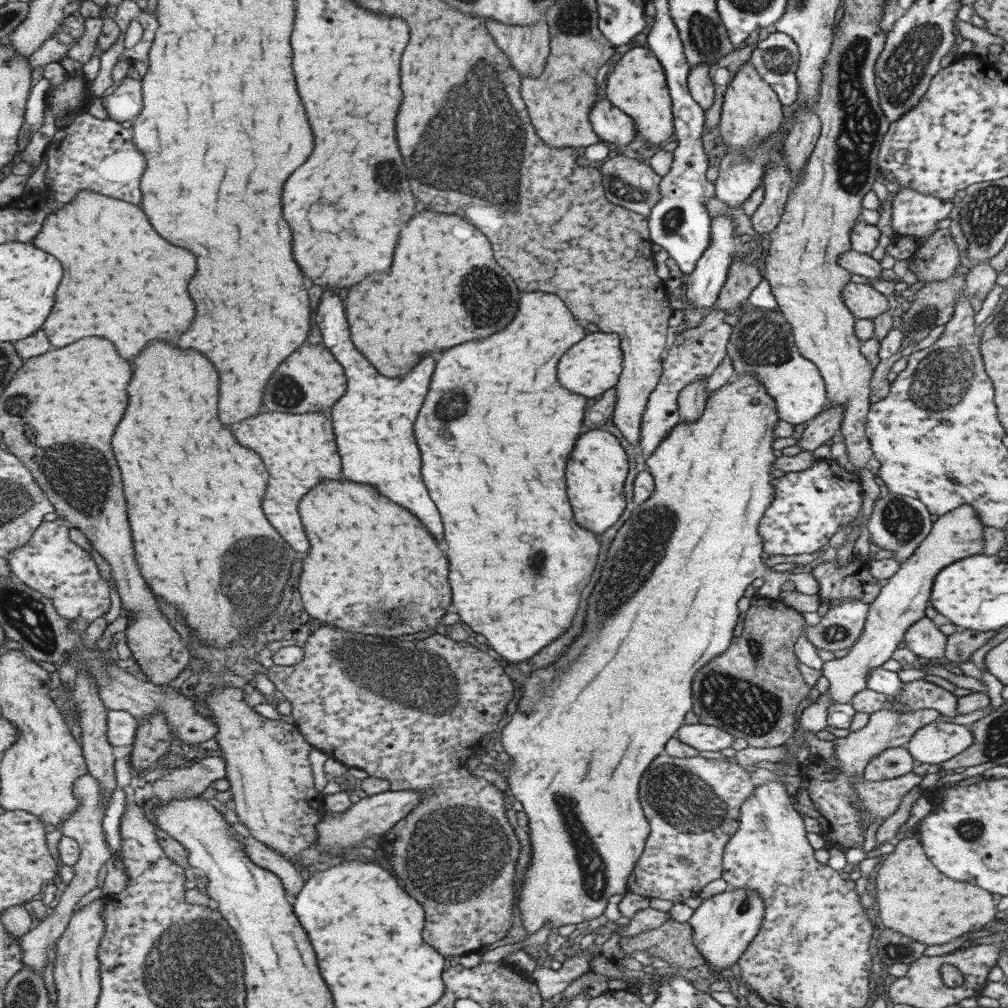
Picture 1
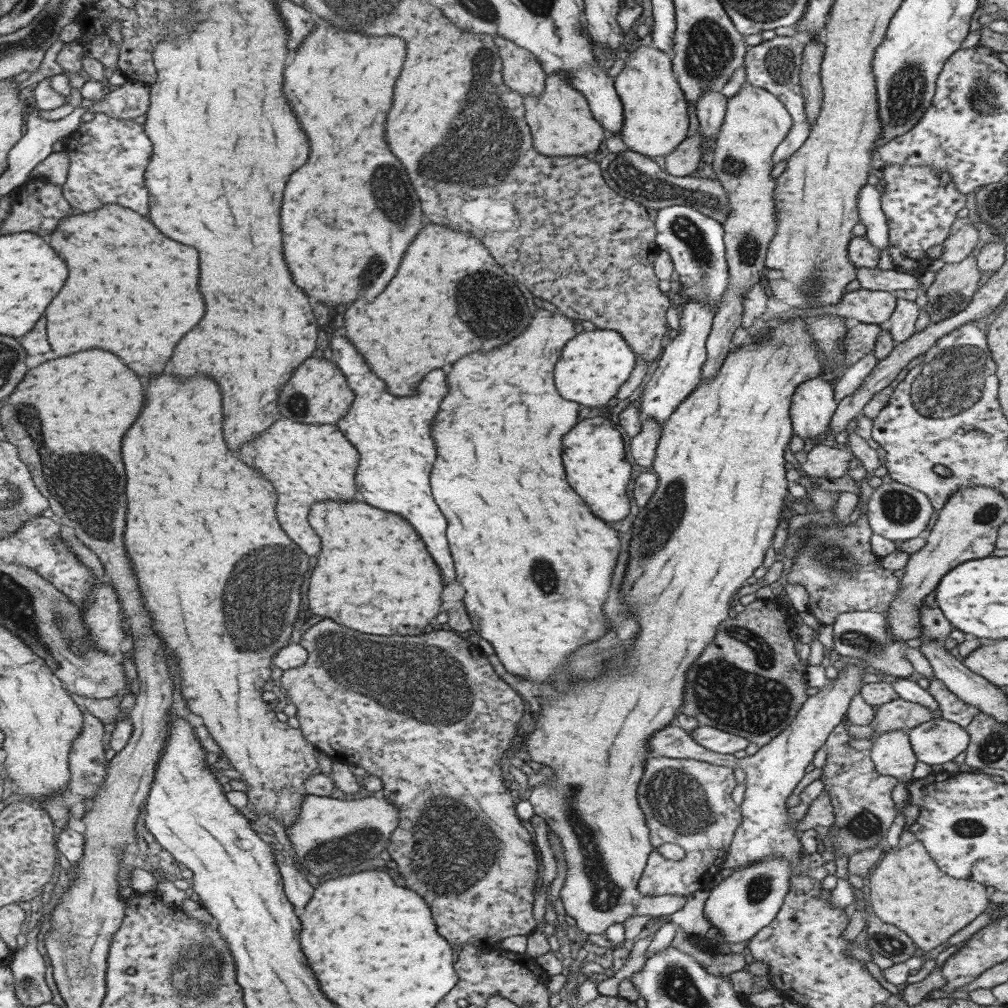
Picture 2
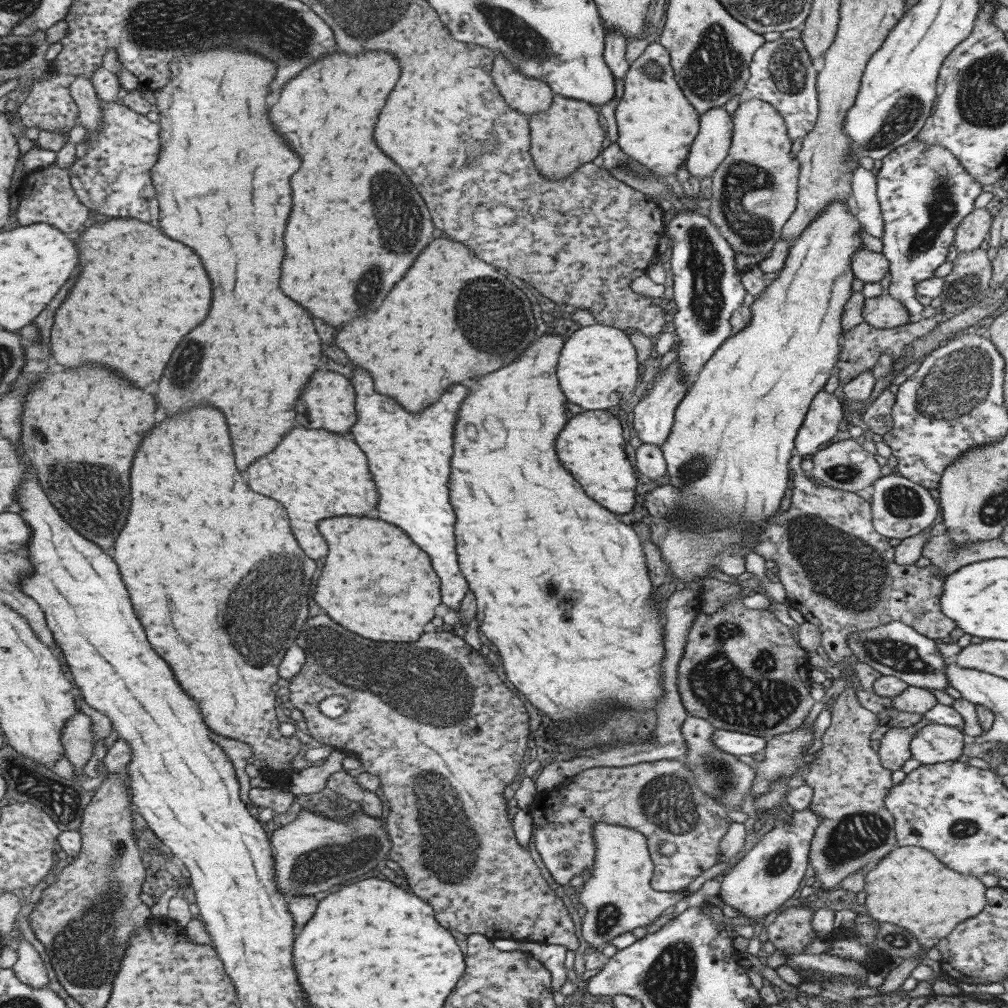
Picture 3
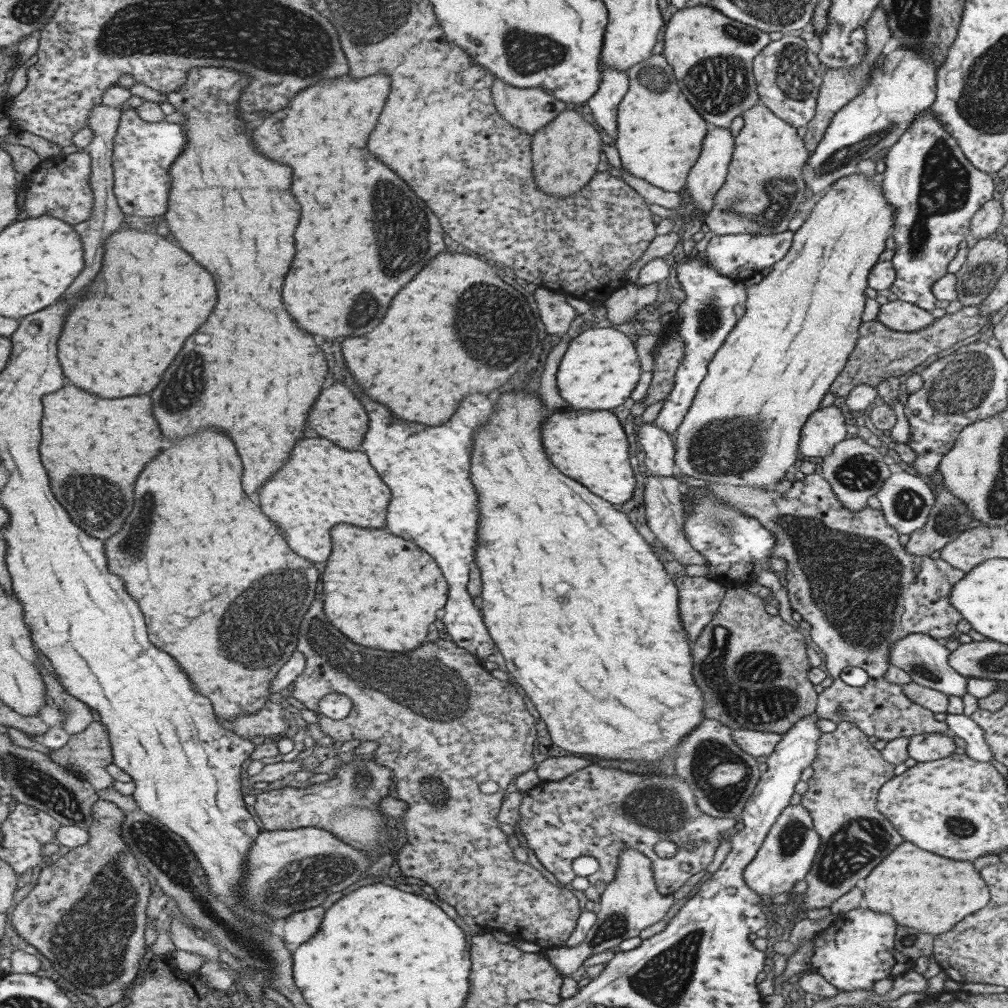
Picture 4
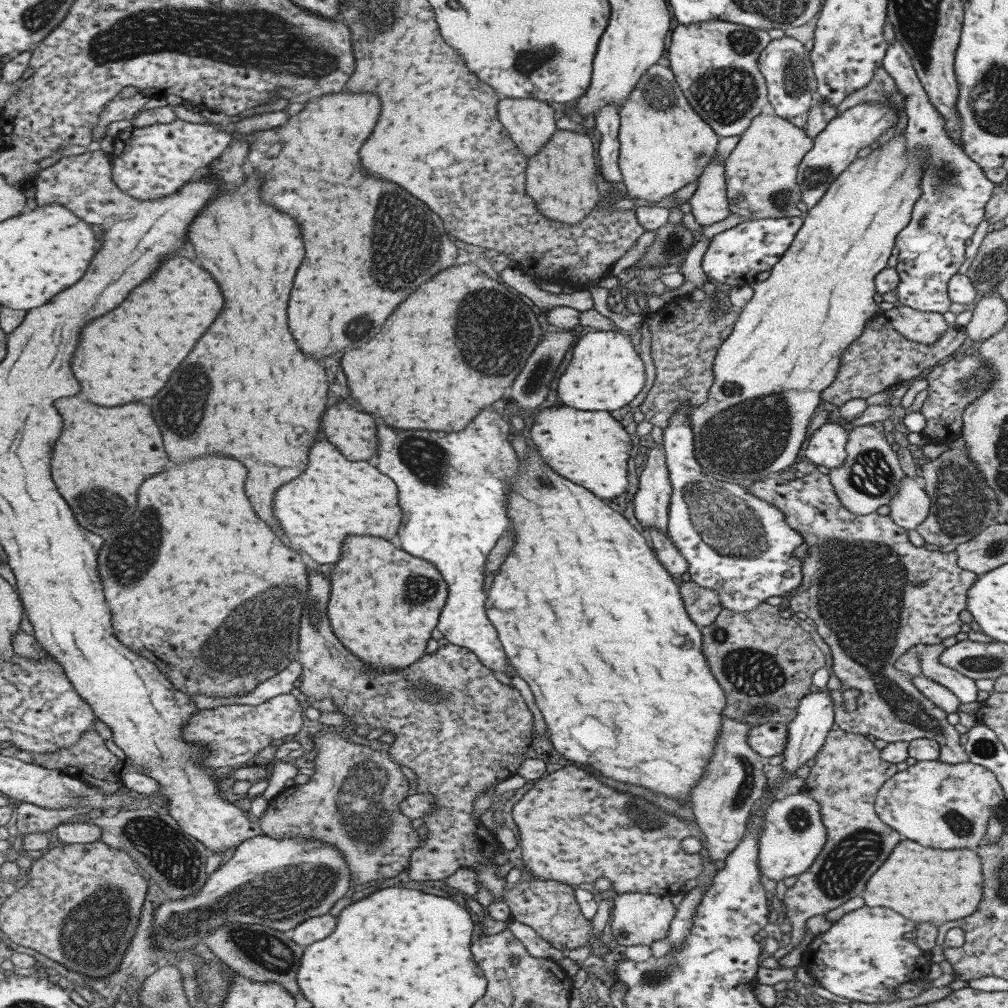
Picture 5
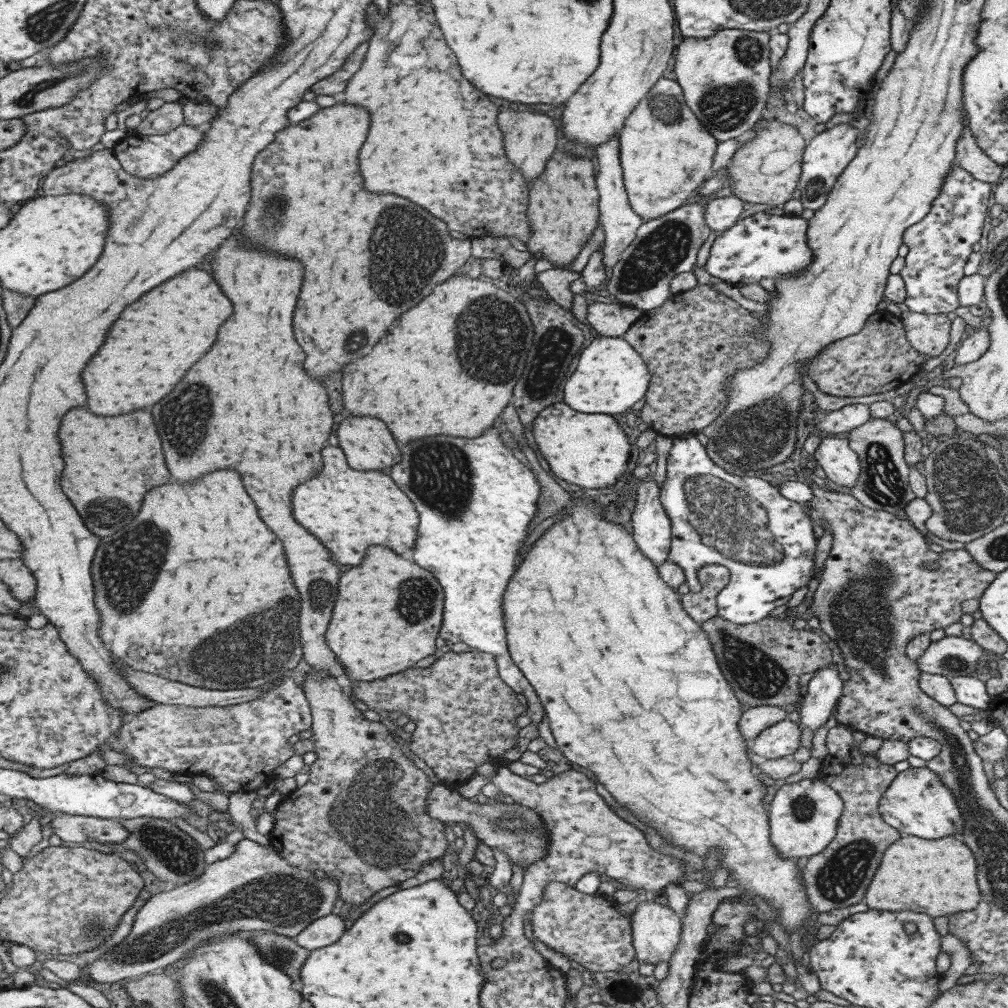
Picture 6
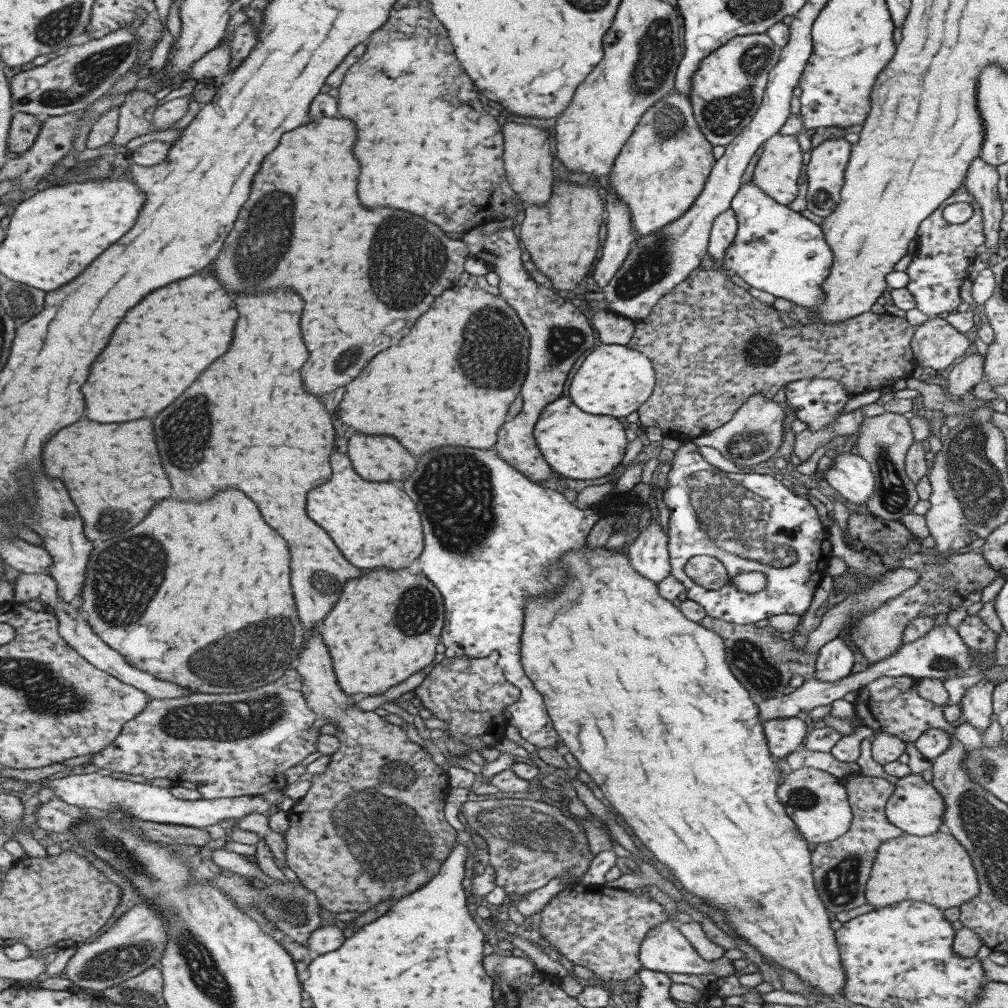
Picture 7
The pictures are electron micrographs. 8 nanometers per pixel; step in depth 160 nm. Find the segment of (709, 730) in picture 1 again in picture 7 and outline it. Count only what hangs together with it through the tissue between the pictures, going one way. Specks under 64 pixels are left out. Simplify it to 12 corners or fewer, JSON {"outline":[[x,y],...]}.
{"outline":[[801,716],[763,721],[771,757],[801,748],[807,726]]}

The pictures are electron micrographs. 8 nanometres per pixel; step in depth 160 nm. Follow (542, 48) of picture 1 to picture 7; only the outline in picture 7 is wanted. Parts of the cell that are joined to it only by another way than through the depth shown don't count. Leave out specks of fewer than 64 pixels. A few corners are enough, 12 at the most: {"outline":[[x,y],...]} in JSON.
{"outline":[[504,122],[508,185],[525,205],[550,197],[547,132]]}

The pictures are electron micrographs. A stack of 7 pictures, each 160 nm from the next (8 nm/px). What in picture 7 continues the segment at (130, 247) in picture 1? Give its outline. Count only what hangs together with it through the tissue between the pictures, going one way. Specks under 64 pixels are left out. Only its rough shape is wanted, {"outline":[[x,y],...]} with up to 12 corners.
{"outline":[[213,276],[155,290],[95,362],[87,416],[171,406],[229,350]]}

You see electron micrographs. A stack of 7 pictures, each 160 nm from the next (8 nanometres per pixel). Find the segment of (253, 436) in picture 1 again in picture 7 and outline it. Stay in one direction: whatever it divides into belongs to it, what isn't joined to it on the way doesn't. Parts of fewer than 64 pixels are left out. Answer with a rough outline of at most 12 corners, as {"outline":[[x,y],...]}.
{"outline":[[335,452],[311,518],[359,568],[409,566],[415,504]]}

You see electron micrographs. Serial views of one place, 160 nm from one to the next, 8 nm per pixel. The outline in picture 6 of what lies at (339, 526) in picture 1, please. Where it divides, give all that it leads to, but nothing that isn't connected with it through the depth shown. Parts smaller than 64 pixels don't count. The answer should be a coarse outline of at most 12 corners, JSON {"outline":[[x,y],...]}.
{"outline":[[371,546],[343,574],[327,642],[353,680],[433,652],[431,572]]}

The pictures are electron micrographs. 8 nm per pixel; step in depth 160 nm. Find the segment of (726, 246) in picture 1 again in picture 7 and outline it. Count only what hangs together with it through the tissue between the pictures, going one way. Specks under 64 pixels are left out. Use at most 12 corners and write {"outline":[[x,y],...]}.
{"outline":[[647,524],[628,547],[629,564],[657,584],[670,573],[668,535]]}

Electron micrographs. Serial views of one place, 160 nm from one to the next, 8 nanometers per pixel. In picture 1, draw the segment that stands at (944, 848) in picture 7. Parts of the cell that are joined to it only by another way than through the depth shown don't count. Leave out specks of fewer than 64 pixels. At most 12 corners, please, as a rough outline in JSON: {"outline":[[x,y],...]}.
{"outline":[[916,835],[874,879],[877,924],[926,946],[995,924],[991,893],[939,874]]}

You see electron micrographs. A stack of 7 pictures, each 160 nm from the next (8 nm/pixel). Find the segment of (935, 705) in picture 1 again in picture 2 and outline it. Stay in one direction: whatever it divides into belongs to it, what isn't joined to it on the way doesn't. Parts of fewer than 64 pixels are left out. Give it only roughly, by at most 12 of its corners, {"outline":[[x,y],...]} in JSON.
{"outline":[[940,680],[926,691],[940,716],[967,727],[978,713],[959,700]]}

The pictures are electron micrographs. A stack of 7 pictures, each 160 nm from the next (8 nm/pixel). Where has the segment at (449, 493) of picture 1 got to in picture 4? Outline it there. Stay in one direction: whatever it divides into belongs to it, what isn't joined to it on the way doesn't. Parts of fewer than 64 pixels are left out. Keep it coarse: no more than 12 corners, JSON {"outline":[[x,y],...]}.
{"outline":[[535,394],[473,434],[481,618],[552,744],[705,717],[678,596],[559,474]]}

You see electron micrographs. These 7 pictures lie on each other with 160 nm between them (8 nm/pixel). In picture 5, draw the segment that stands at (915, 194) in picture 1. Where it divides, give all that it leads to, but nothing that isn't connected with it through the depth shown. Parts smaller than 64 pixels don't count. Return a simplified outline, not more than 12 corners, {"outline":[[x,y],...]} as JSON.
{"outline":[[908,54],[904,96],[906,152],[926,148],[895,238],[902,306],[942,315],[995,183],[945,132]]}

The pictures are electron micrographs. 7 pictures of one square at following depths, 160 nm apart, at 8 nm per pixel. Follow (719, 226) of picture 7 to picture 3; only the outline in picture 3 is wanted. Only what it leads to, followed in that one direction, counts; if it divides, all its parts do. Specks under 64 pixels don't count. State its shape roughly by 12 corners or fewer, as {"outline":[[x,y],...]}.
{"outline":[[724,107],[698,115],[684,165],[710,177],[730,145],[732,118]]}

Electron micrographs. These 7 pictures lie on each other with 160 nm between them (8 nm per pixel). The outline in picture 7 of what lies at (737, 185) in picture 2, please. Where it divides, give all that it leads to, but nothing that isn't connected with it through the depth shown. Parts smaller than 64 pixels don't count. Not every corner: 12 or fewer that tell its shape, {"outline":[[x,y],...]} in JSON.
{"outline":[[795,135],[762,142],[752,183],[788,205],[803,158]]}

